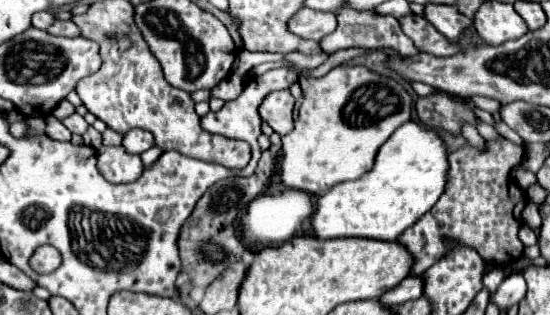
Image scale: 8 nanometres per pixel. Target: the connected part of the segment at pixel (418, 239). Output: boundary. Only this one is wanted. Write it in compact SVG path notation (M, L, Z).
M506 138L486 142L486 150L464 144L452 152L448 160L450 172L444 196L440 196L428 216L422 216L422 220L412 224L412 228L408 228L408 232L404 232L398 240L414 256L412 274L422 274L428 266L436 264L436 260L448 252L448 238L452 238L454 244L476 248L486 264L512 264L524 250L518 230L522 226L522 210L526 200L520 186L512 182L510 172L522 164L524 146L518 146Z

